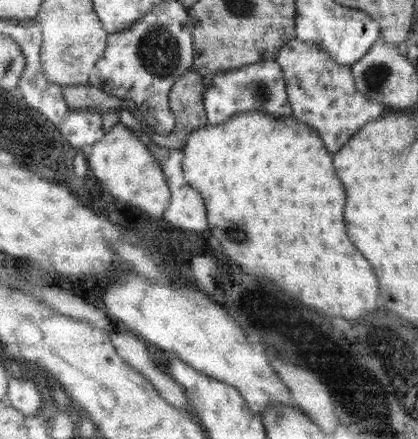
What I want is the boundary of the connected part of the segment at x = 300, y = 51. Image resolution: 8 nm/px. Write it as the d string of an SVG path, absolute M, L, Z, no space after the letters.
M294 37L275 56L283 70L291 114L298 121L316 129L330 152L338 152L346 141L366 123L384 113L384 105L368 99L356 89L350 66L334 62L328 52L312 42Z

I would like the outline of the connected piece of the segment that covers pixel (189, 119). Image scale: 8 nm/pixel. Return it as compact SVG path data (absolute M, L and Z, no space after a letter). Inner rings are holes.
M188 70L176 79L169 94L176 126L170 134L154 134L152 140L158 146L180 148L193 130L209 124L203 103L206 79L194 70Z

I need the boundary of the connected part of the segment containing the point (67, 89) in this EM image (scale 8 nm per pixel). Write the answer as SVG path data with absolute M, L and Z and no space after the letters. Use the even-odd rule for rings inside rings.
M86 83L84 85L62 86L62 97L73 109L90 109L106 113L110 109L116 109L116 98L95 86Z

